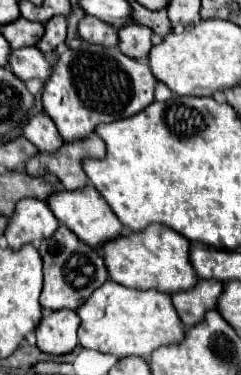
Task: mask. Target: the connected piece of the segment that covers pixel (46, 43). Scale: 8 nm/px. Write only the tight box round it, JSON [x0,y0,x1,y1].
[38,16,66,52]

